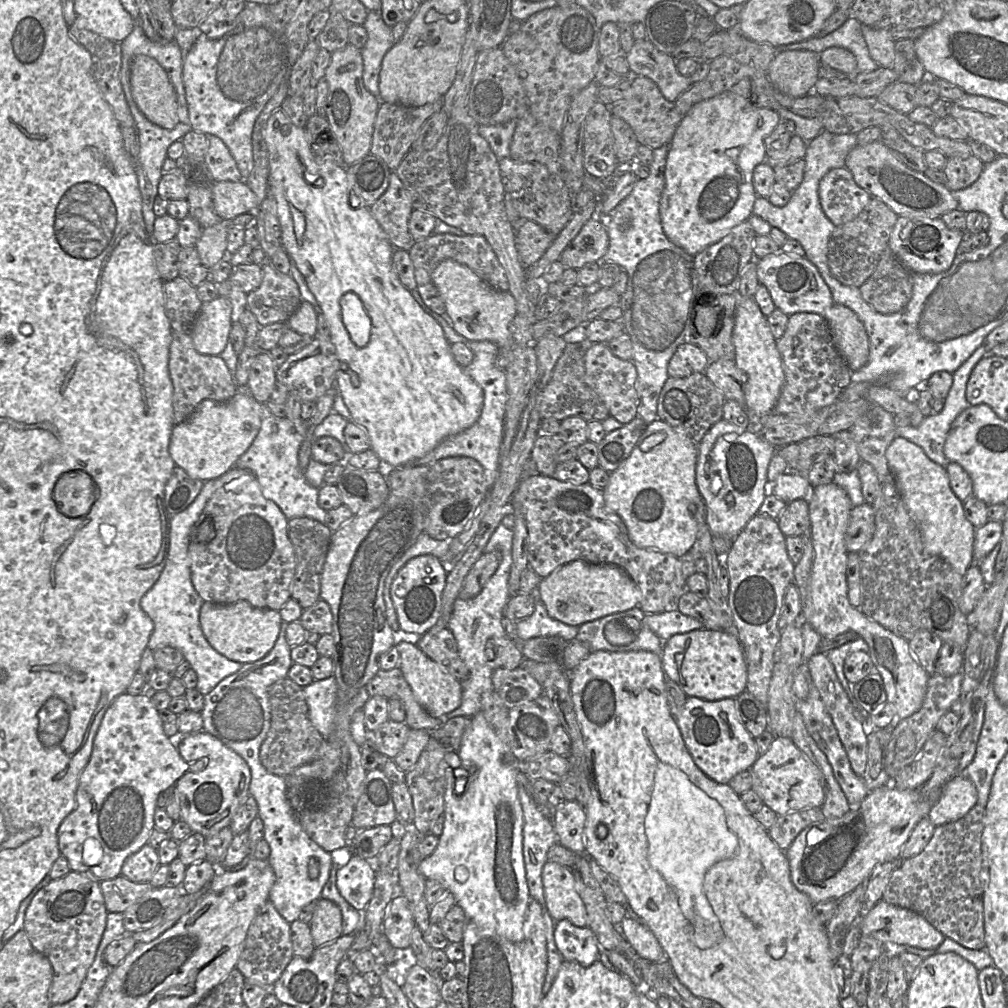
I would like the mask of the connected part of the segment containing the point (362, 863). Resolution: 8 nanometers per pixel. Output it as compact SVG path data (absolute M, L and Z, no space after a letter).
M352 855L336 873L336 886L342 897L356 910L363 912L374 890L376 867L373 862Z

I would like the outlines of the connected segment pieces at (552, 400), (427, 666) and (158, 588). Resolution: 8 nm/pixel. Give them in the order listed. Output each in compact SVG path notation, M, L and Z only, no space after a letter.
M592 342L568 344L558 359L551 380L537 395L537 408L541 419L555 418L559 421L570 416L579 416L587 422L603 421L610 416L609 410L599 395L586 383L584 352Z
M398 640L395 645L399 652L398 668L412 689L417 702L434 718L441 719L446 714L457 709L462 702L462 687L460 681L444 671L436 662L427 657L415 644Z
M218 478L203 482L195 500L186 509L169 518L169 544L164 568L156 583L144 594L140 604L154 623L147 646L153 651L164 646L178 649L197 674L196 689L205 696L224 678L240 670L243 664L217 652L204 636L200 626L199 615L204 600L192 584L189 545L192 541L193 526L218 488Z

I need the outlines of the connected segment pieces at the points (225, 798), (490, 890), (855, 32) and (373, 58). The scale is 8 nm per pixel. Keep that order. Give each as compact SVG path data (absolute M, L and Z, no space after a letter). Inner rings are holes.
M200 731L192 735L179 737L175 743L177 744L179 754L183 760L189 764L189 766L196 763L199 759L208 759L208 765L203 770L198 772L186 772L177 781L173 789L179 800L181 820L185 821L194 833L201 834L204 838L212 837L223 828L231 825L233 817L250 796L250 768L240 755L225 746L216 737L205 731Z
M482 711L475 714L471 717L471 723L466 728L462 740L461 747L458 750L458 754L456 752L446 753L445 761L448 764L446 769L446 786L444 793L444 827L442 834L439 837L439 842L434 850L434 852L423 858L419 864L419 872L426 879L435 879L442 883L444 887L450 892L454 898L455 902L458 906L460 906L466 917L467 921L471 921L475 923L477 926L488 929L494 932L495 934L511 941L511 942L521 942L524 939L524 921L526 917L526 912L528 908L528 904L531 900L531 895L529 892L527 880L526 880L526 870L525 863L523 857L523 826L524 826L524 818L523 818L523 810L519 799L519 784L518 784L518 770L509 765L509 763L503 762L503 756L505 754L505 746L503 742L498 738L495 734L494 730L491 728L489 723L486 721ZM459 768L464 768L469 772L469 780L468 787L466 791L461 795L457 796L454 792L455 783L456 783L456 775L455 771Z
M852 15L839 28L823 37L813 37L802 42L774 48L776 53L788 50L808 50L820 54L830 47L842 47L852 52L857 61L858 73L872 72L879 67L879 64L869 54L862 34L862 24Z
M369 11L363 26L368 34L367 42L361 49L363 83L381 104L384 102L379 91L379 75L383 58L394 45L392 29L384 22L381 12L378 11Z

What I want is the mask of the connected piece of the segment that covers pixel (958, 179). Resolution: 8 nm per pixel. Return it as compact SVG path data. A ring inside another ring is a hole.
M975 155L966 159L950 157L943 169L947 177L947 187L951 191L961 190L972 185L982 173L984 163Z

